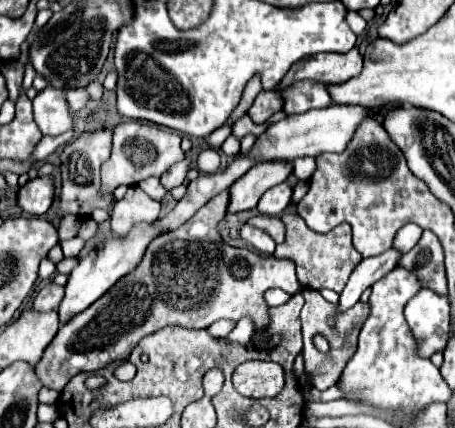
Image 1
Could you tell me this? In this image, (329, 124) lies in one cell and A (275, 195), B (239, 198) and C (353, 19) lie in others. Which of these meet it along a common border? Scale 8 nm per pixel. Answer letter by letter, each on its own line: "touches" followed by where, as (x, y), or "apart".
A: apart
B: touches (273, 160)
C: apart

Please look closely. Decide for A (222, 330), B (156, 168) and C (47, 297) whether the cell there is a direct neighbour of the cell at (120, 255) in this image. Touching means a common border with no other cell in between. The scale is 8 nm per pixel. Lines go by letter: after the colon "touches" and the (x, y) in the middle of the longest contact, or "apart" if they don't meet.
A: apart
B: apart
C: touches (61, 300)

